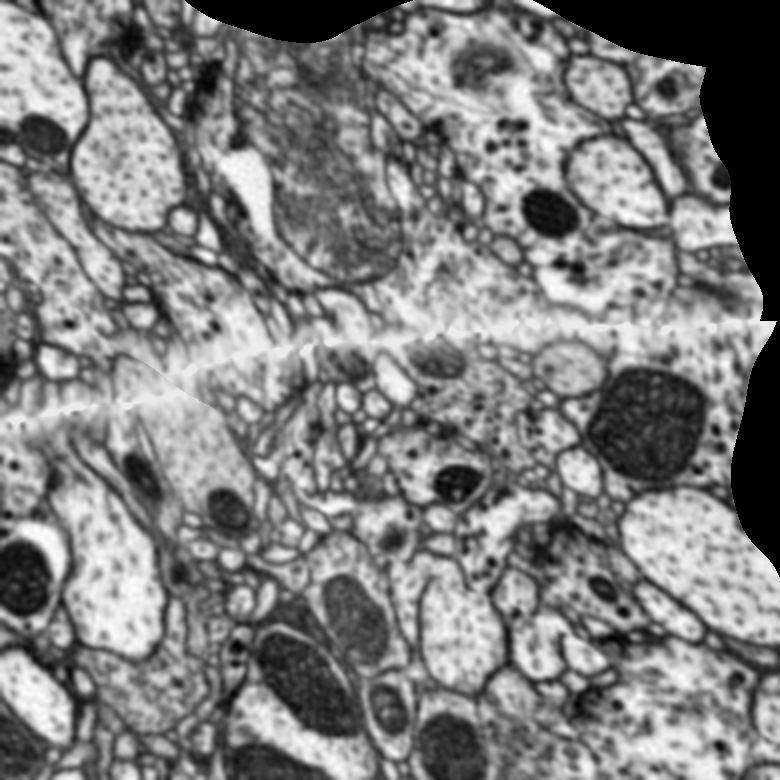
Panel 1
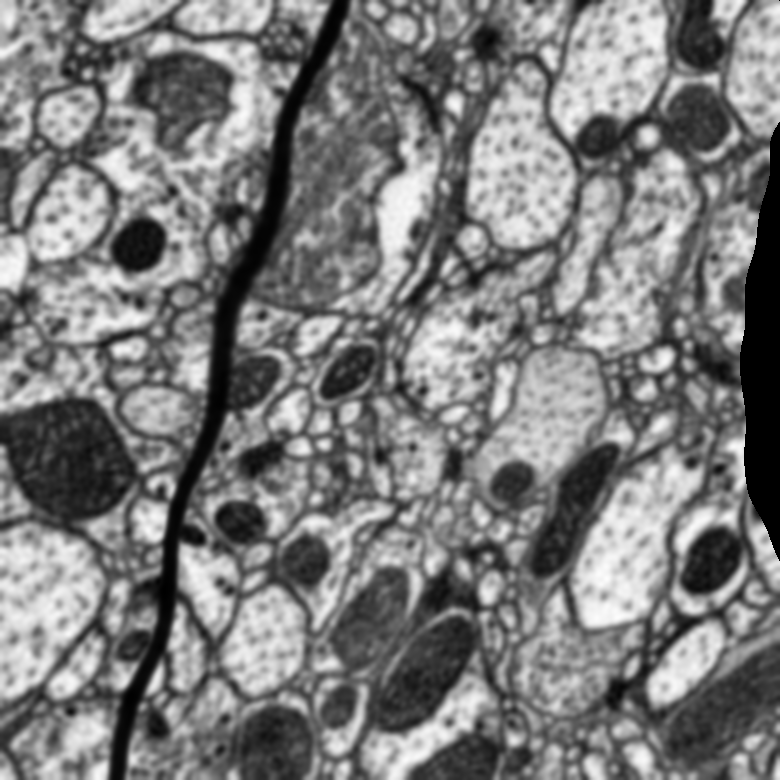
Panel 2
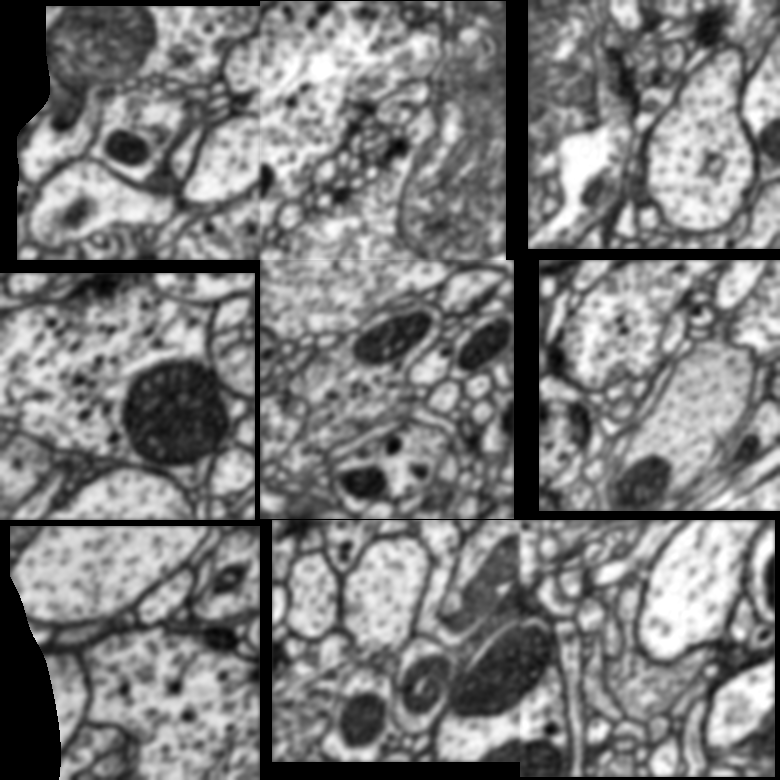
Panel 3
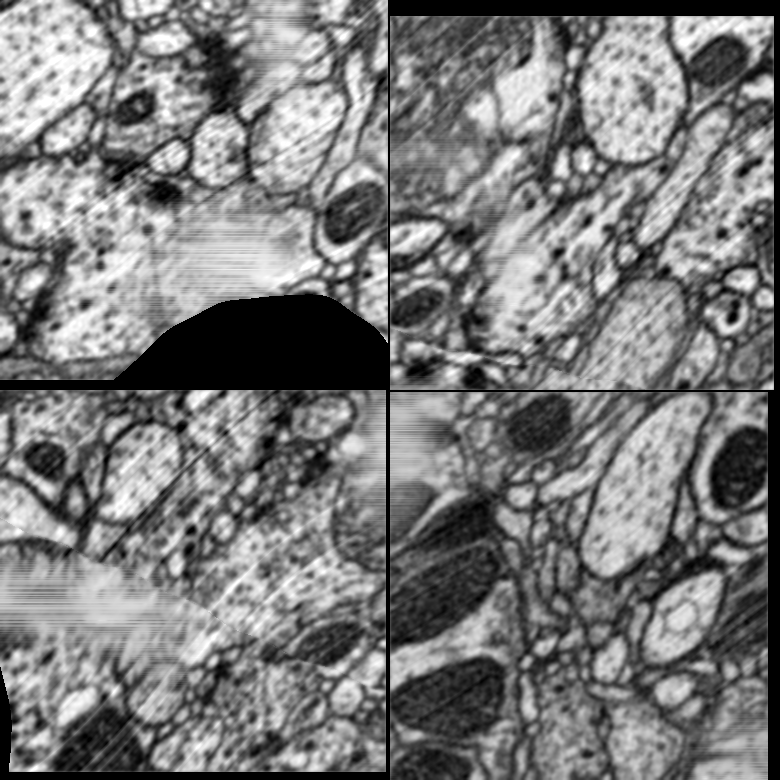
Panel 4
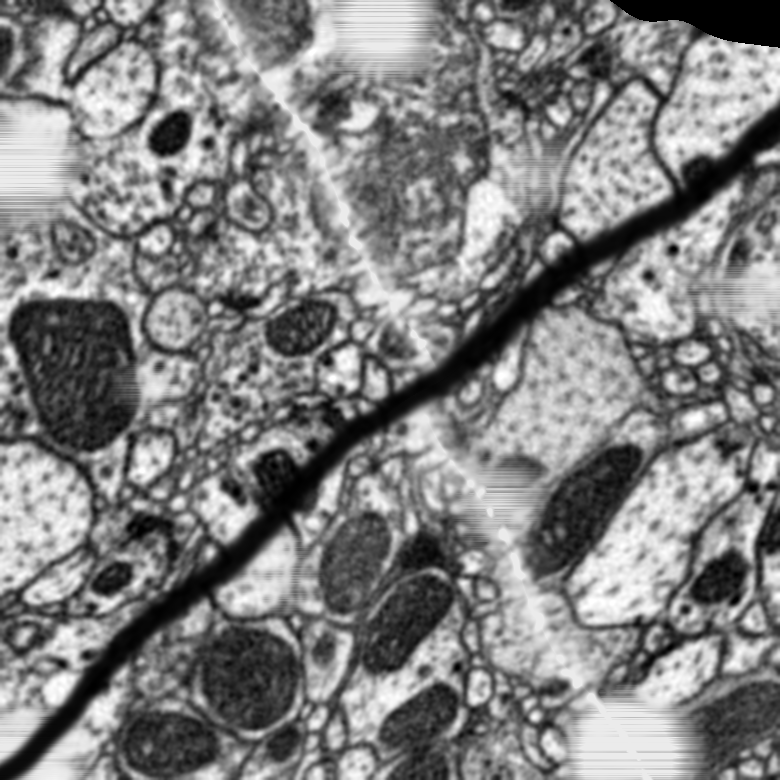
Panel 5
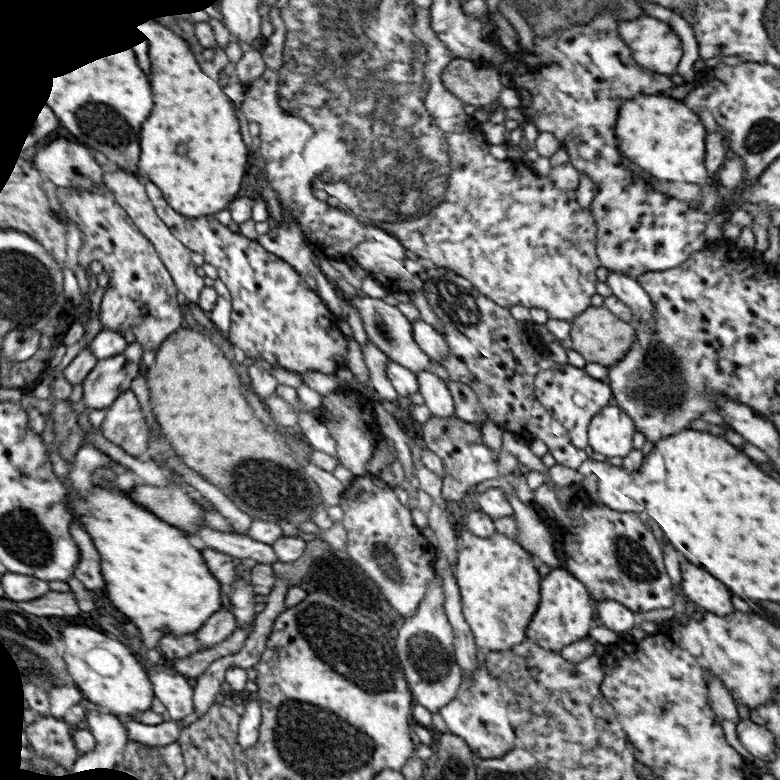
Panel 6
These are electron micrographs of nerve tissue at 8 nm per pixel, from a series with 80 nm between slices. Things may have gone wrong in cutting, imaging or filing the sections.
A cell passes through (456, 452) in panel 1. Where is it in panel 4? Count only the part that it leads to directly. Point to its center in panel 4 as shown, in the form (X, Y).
(317, 759)

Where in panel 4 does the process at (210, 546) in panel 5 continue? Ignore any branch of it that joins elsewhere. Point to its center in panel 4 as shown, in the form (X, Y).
(215, 161)

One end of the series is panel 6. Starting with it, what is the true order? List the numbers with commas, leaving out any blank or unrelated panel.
6, 4, 3, 1, 2, 5

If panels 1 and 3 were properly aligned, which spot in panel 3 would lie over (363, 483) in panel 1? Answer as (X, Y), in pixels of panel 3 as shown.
(459, 473)

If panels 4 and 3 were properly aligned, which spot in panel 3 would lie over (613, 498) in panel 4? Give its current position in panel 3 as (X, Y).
(664, 588)

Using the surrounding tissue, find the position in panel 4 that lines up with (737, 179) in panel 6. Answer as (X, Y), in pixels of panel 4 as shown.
(68, 519)

